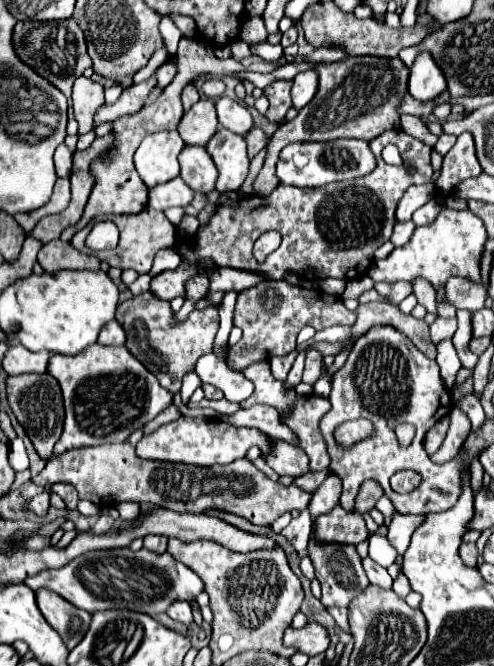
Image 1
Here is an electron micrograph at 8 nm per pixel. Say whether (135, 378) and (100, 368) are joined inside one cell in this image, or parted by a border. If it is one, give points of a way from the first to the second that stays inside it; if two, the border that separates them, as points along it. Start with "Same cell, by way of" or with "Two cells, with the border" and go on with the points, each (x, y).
Same cell, by way of (118, 367)

